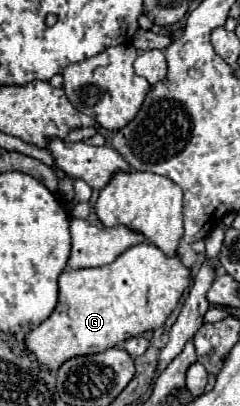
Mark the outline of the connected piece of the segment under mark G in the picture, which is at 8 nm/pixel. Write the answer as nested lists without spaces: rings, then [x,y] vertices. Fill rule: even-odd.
[[[149,242],[127,248],[107,266],[65,270],[59,276],[59,304],[43,324],[29,332],[25,344],[41,364],[57,370],[73,356],[97,354],[147,330],[161,328],[189,282],[191,270],[183,266],[179,254],[167,256]]]

